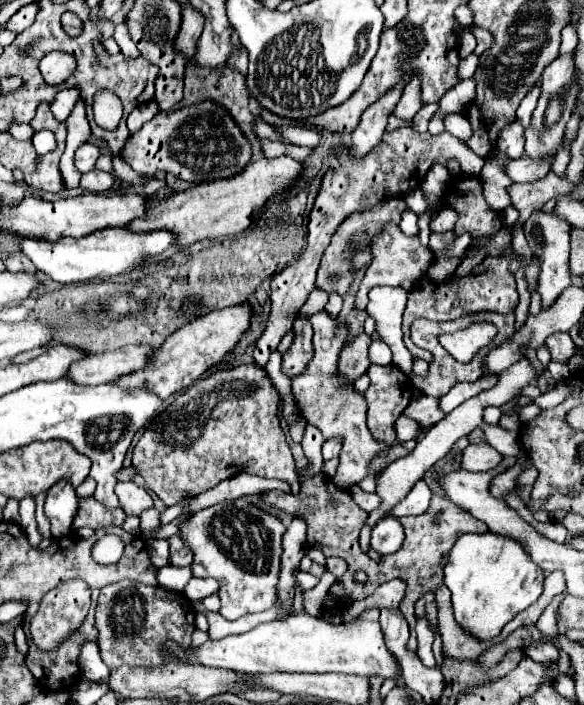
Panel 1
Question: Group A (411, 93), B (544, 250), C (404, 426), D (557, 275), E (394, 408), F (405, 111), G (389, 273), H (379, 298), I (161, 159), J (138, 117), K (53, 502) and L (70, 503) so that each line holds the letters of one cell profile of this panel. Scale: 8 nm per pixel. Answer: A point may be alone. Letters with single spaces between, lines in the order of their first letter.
A F
B D
C
E
G
H
I
J
K L

